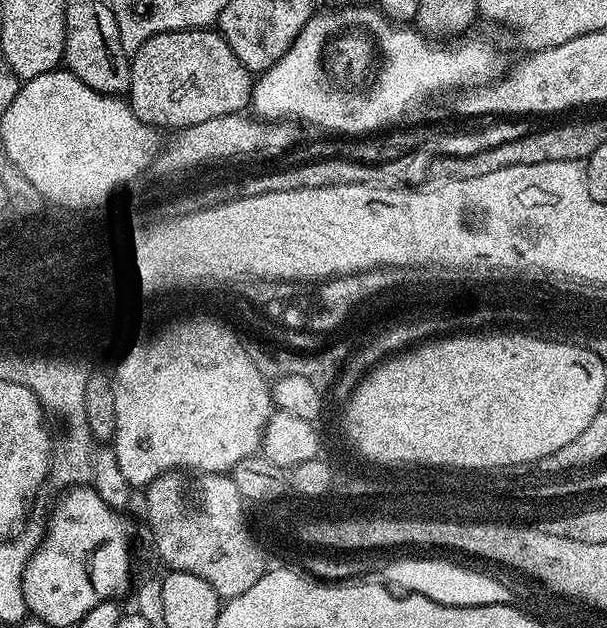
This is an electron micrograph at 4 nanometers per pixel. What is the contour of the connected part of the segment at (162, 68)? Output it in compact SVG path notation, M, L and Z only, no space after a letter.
M215 28L170 30L154 34L149 40L145 40L145 44L141 44L137 53L130 55L130 66L129 105L133 113L147 126L172 126L171 130L176 132L214 117L239 114L251 105L252 71L239 63L233 48L229 48L227 41Z

